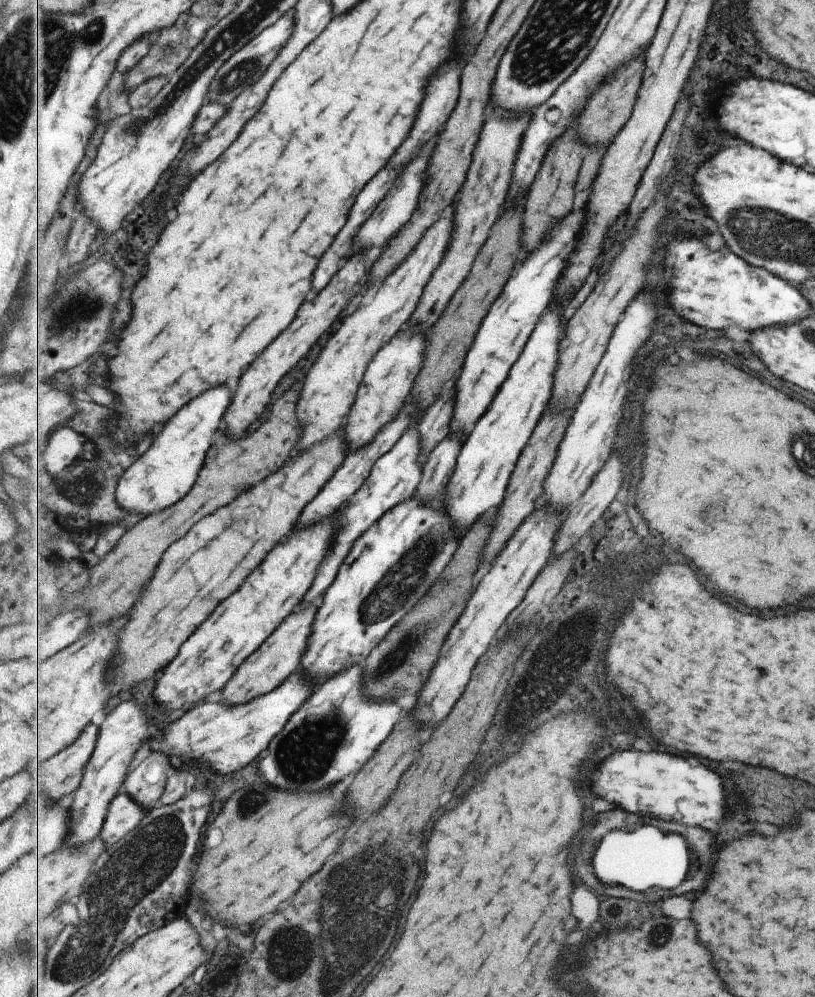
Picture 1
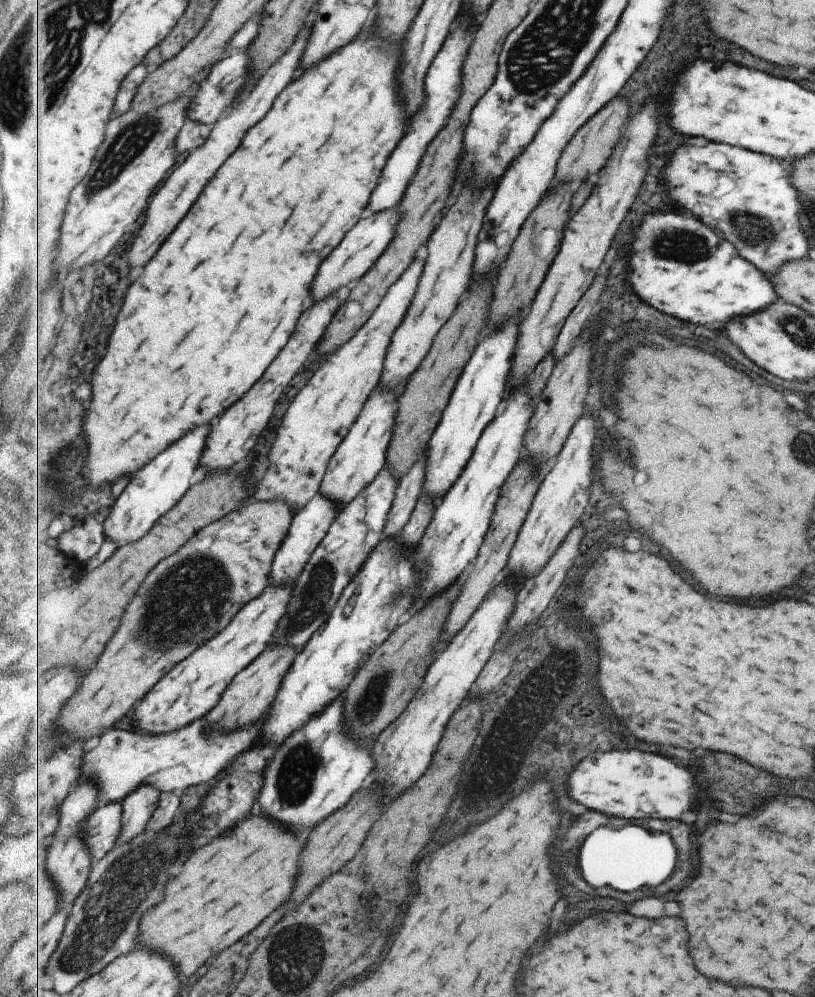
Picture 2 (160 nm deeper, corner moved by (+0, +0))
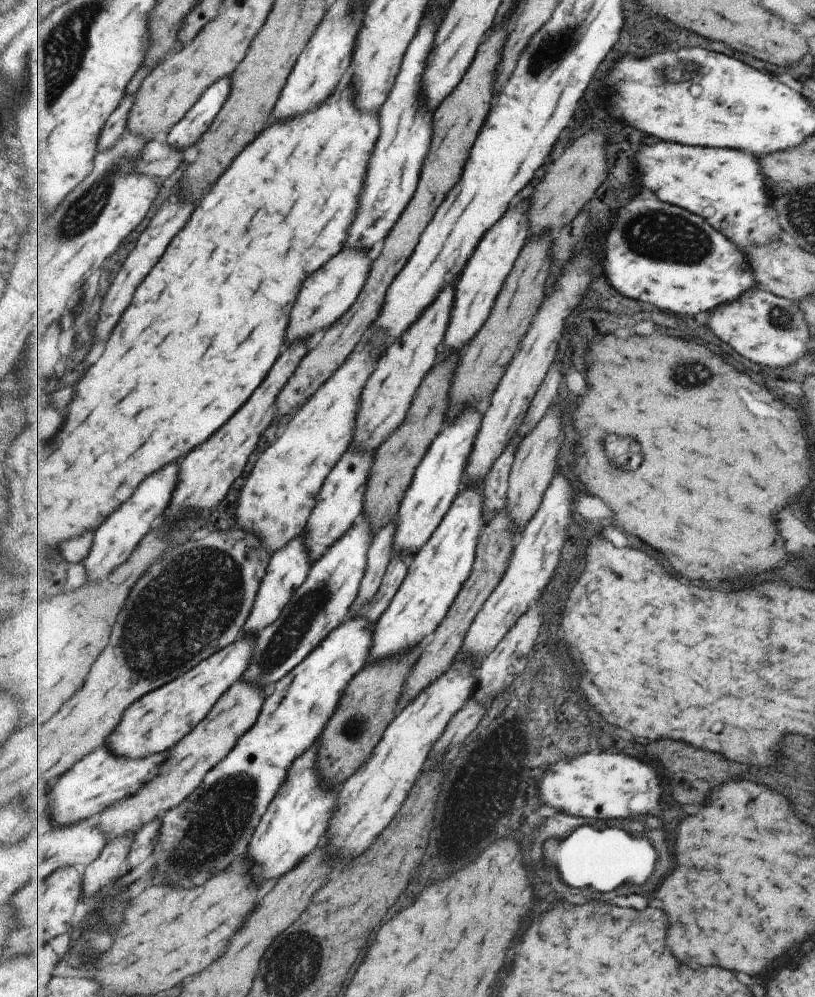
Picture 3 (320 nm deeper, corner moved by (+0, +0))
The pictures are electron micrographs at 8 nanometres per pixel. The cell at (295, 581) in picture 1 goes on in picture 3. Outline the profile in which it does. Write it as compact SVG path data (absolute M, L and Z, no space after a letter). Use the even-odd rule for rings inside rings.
M241 635L237 642L198 664L175 682L147 693L127 708L123 722L109 736L107 746L113 754L129 759L161 754L181 742L218 704L218 700L241 680L250 665L257 636Z

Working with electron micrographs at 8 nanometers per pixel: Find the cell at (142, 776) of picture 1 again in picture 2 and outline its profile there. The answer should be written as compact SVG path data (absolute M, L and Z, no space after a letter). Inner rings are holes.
M142 786L122 802L123 822L122 833L117 845L130 843L134 838L146 832L147 825L157 810L162 795L154 786Z

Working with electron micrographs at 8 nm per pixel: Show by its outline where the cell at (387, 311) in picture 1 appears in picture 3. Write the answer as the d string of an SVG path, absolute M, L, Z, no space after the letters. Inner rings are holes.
M363 342L359 349L353 352L340 367L337 373L327 381L327 386L322 386L311 400L288 420L281 436L263 452L252 469L247 484L243 486L243 492L237 502L238 524L246 531L258 535L261 538L262 547L273 558L275 553L285 549L306 530L306 524L310 521L311 513L318 504L317 496L321 495L323 485L327 477L338 464L341 457L350 450L355 430L355 418L361 406L362 392L366 388L369 376L376 369L377 358L381 358L382 349L373 347L369 342Z

